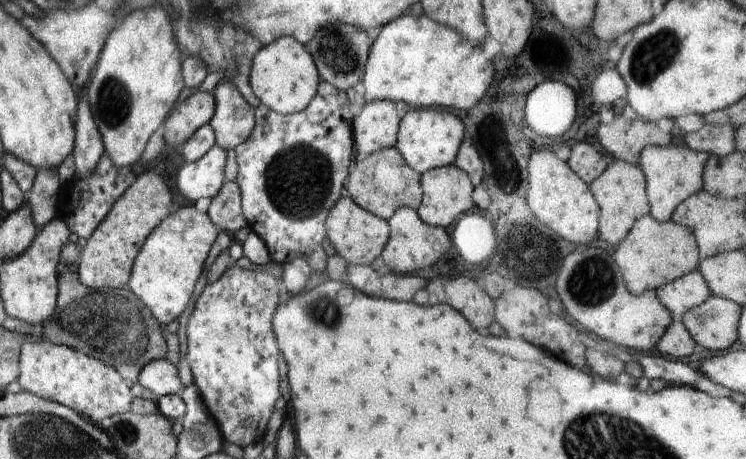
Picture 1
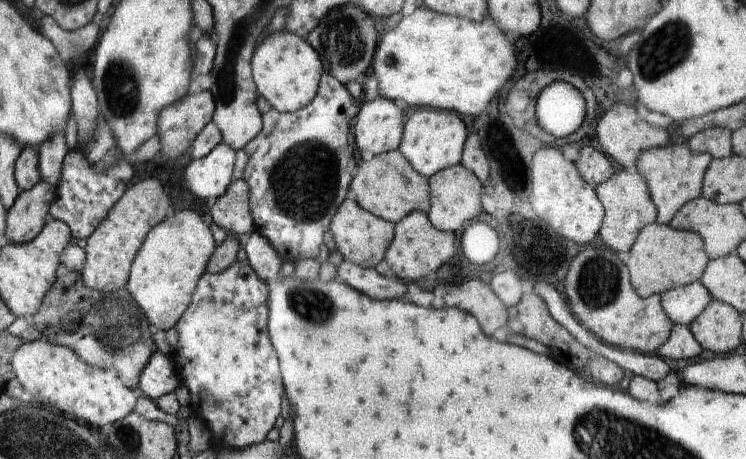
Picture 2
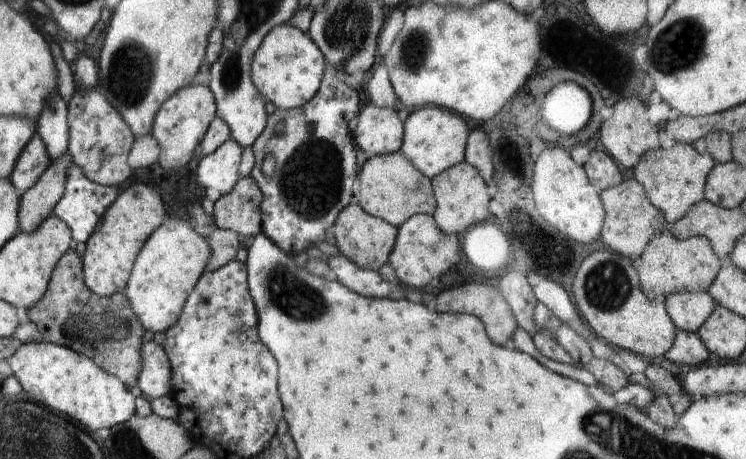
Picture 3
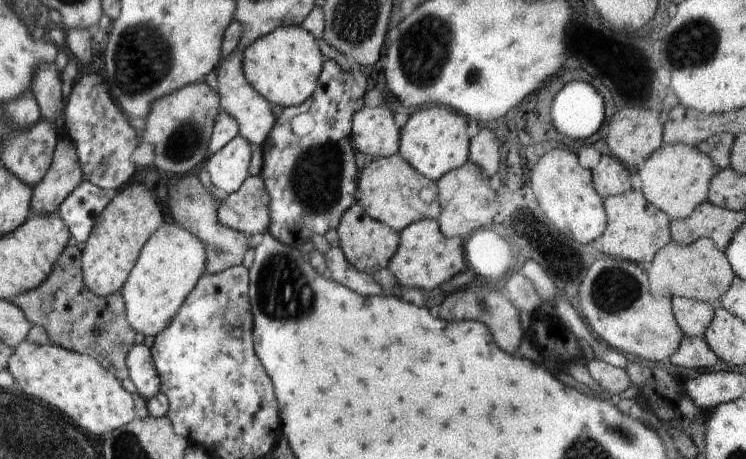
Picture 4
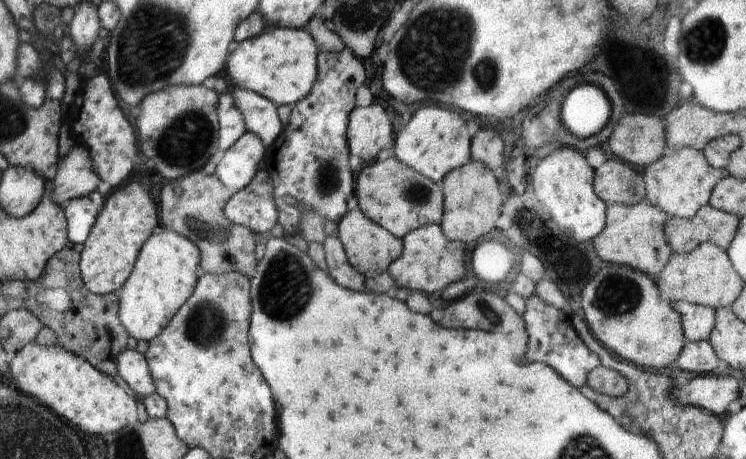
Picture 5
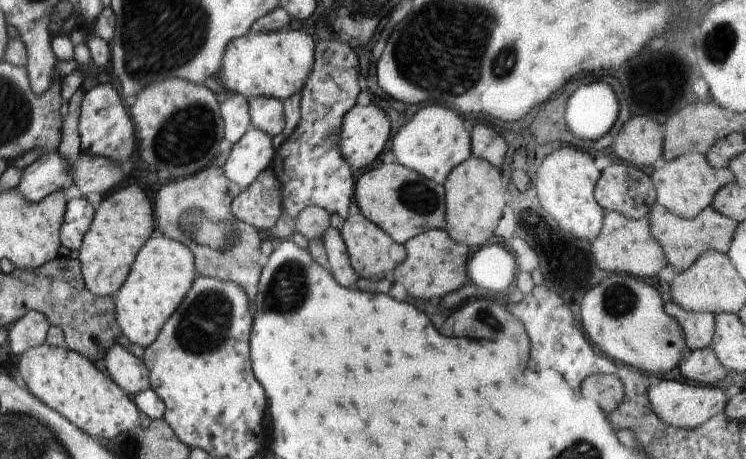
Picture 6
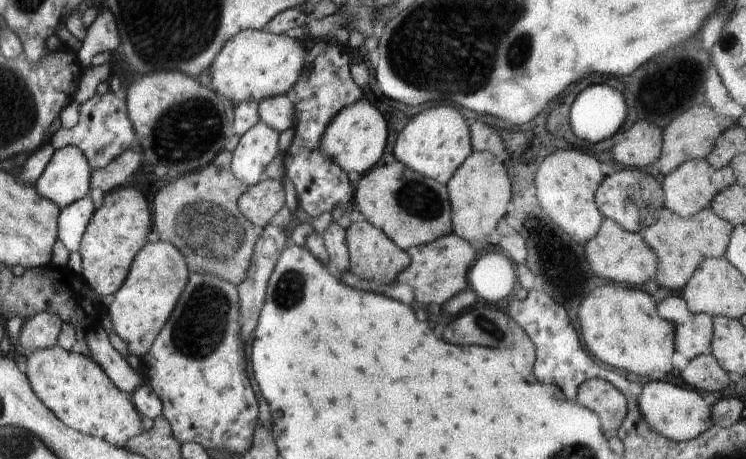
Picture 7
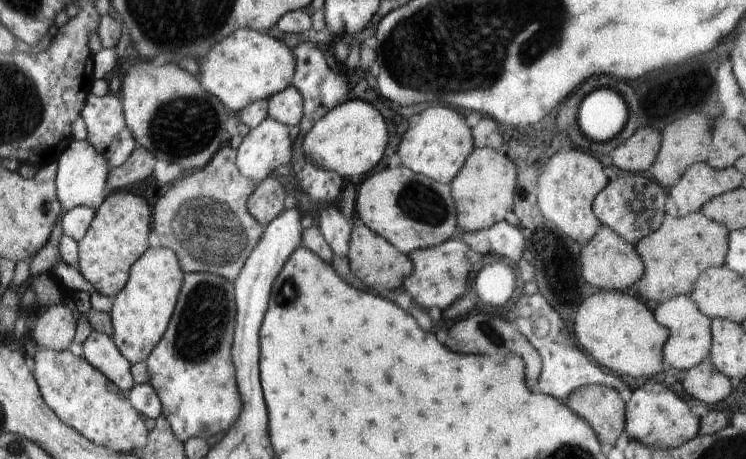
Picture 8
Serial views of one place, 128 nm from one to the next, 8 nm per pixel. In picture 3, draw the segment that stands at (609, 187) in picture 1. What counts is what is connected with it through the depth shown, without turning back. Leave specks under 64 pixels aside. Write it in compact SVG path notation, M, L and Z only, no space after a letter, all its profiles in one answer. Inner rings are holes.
M635 178L603 190L600 198L605 210L605 219L599 238L612 251L636 263L650 240L666 228L665 216L648 200L644 187Z

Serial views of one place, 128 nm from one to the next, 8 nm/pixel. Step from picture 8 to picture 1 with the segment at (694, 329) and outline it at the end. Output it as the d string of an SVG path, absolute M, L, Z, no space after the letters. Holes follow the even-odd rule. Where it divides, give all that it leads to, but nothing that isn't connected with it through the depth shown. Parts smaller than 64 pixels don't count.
M699 269L666 283L655 291L659 301L671 312L674 321L680 321L685 312L700 306L711 295Z

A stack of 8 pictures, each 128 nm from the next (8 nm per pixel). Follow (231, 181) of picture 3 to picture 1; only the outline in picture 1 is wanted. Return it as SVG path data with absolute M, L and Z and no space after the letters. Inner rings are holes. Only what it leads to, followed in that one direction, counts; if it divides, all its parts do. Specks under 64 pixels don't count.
M214 145L196 162L185 163L177 176L177 187L190 200L214 198L225 180L227 151Z

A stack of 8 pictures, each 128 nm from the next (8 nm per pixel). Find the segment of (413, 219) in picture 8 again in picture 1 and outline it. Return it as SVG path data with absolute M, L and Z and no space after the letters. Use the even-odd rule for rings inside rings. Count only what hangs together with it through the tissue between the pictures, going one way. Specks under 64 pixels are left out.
M395 146L385 148L368 154L363 161L356 161L355 166L352 166L352 173L348 173L344 194L368 212L384 220L390 220L400 207L418 210L423 199L421 174L410 168Z

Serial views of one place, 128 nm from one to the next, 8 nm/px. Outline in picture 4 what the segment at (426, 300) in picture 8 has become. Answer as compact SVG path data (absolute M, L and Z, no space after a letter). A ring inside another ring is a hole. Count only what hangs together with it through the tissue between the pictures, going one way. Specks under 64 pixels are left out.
M421 219L401 231L398 249L387 268L394 274L399 287L431 291L469 268L464 260L463 244L464 240L459 237L445 238L433 219Z

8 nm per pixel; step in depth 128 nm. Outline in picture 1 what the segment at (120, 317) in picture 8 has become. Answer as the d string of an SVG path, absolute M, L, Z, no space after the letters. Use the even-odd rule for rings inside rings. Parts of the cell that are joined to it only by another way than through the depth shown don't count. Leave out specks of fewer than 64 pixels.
M192 206L176 207L144 241L133 262L127 288L140 298L160 324L169 324L184 312L205 270L204 262L218 231L207 213Z

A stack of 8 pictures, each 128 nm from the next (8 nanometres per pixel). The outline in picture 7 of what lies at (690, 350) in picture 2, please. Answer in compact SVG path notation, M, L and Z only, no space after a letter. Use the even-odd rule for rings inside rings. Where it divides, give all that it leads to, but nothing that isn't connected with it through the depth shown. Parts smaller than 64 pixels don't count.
M710 352L690 359L681 375L690 388L700 388L706 392L722 392L730 384L728 373L720 368Z

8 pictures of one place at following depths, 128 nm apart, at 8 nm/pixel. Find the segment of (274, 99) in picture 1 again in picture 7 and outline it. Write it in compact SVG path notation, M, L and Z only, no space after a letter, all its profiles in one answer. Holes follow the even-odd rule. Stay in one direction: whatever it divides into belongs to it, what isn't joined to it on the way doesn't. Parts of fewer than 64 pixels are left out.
M242 30L230 38L216 56L209 70L209 88L222 100L232 100L234 105L291 95L293 87L305 70L307 50L304 49L304 42L307 42L306 39L297 40L265 30Z

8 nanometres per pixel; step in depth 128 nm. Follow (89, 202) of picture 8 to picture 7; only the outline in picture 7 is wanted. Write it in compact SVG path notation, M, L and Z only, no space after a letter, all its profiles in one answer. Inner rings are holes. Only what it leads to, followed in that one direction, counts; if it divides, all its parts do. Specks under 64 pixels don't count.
M77 146L56 149L34 186L62 210L90 194L93 169Z

